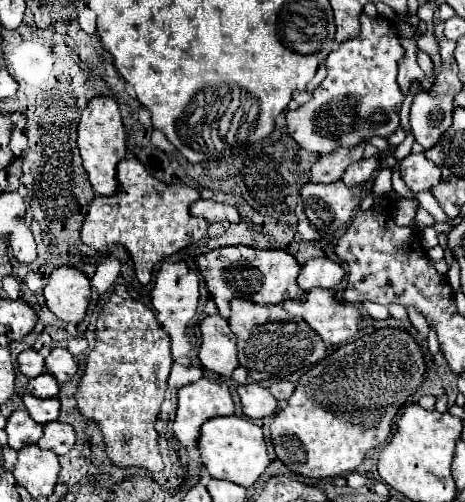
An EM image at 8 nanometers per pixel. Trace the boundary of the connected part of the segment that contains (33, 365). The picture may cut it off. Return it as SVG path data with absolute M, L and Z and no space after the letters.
M24 349L20 355L18 355L18 369L20 369L20 373L22 375L26 375L26 377L38 377L40 373L44 373L46 369L44 369L44 357L38 353L38 351L34 351L34 349Z

